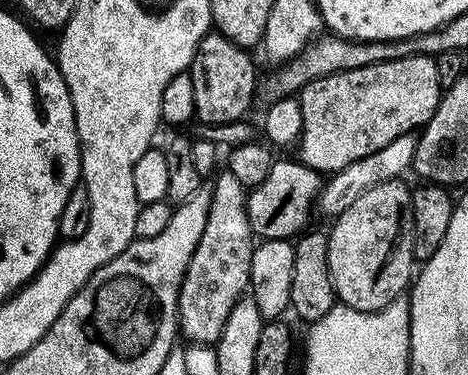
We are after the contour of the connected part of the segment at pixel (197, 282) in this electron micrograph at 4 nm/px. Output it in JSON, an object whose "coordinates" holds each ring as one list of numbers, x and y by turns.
{"coordinates":[[226,170,221,171,211,181,211,185,212,201,210,214,206,218,206,230,202,230,202,238,198,238,198,250,194,250,194,258,190,258,190,266,180,287,178,302,178,328,183,339,185,336,196,344,208,344,208,346,215,345,222,334,222,326,226,326,226,318,230,318,230,310,234,310,236,303,245,299,249,291,250,258,254,247,254,233,248,217,249,189,244,188,242,182,238,182,238,178,234,178,234,174]]}

